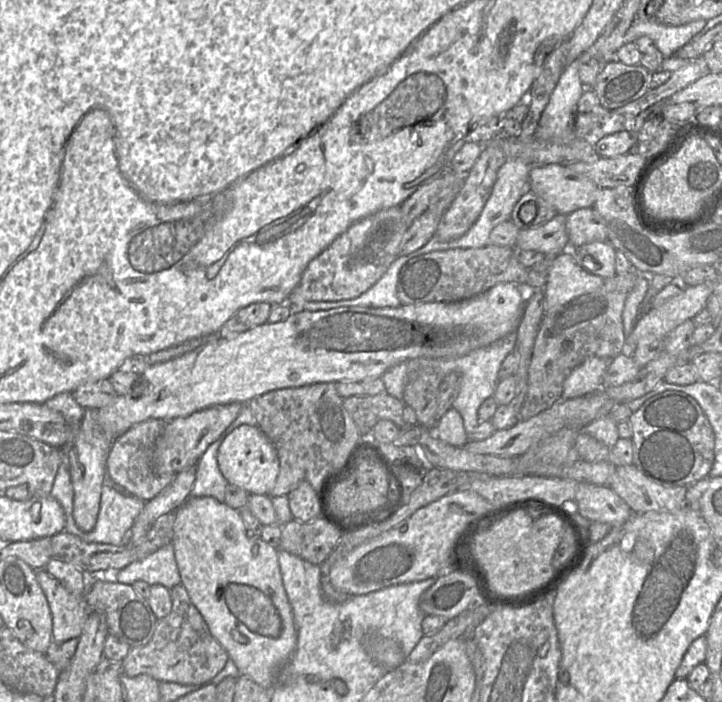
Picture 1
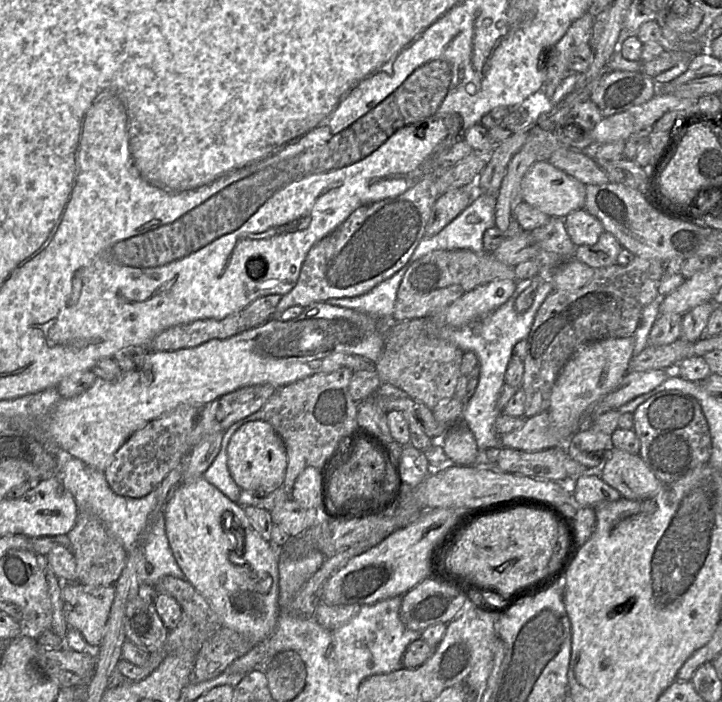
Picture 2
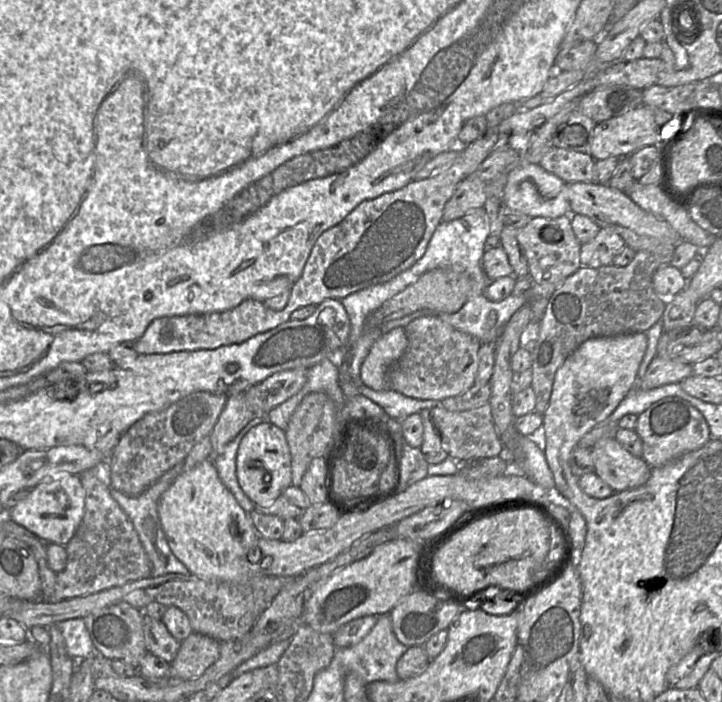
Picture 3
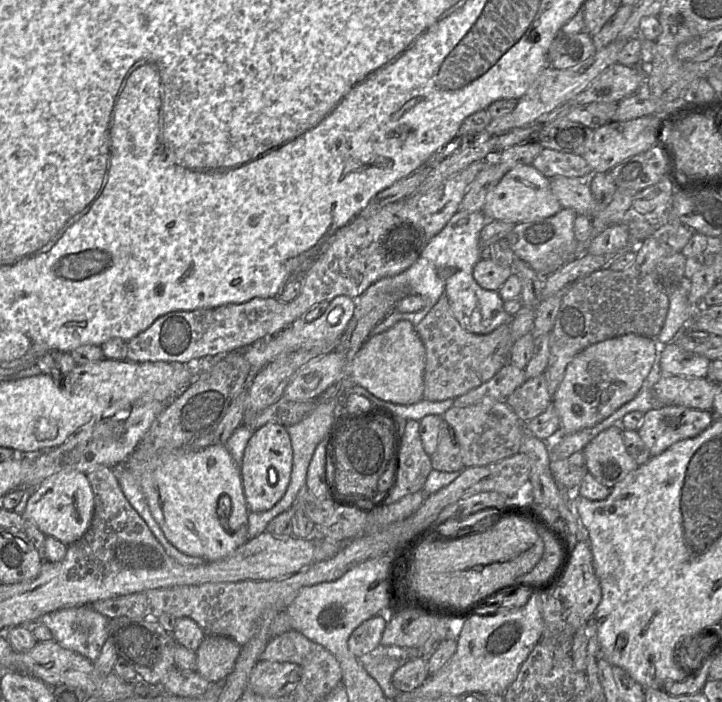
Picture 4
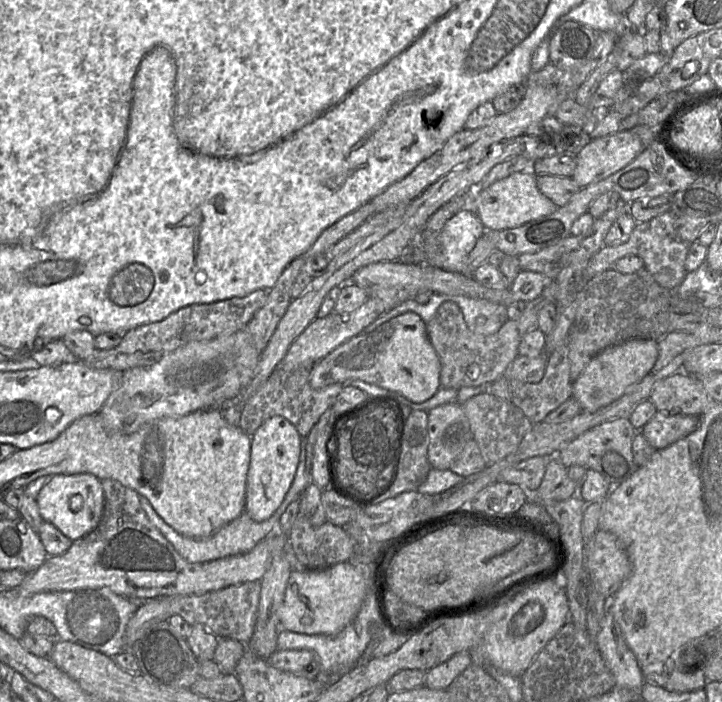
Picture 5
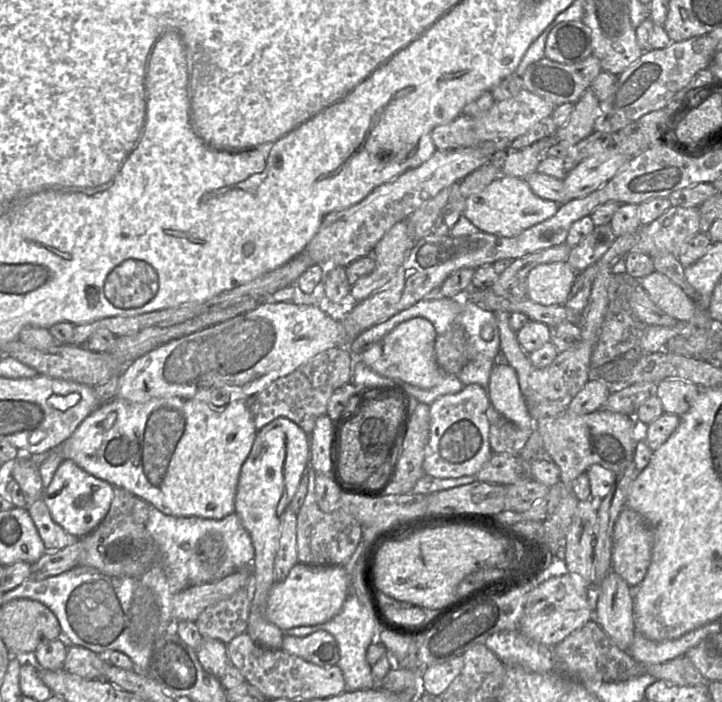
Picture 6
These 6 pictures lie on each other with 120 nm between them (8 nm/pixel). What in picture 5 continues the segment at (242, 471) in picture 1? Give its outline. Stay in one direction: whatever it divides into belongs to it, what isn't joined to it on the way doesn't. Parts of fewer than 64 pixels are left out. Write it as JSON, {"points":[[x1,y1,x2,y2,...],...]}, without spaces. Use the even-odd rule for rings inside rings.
{"points":[[281,416,266,420,251,436,244,513,254,521,267,520,283,502,299,464,301,438,296,428]]}

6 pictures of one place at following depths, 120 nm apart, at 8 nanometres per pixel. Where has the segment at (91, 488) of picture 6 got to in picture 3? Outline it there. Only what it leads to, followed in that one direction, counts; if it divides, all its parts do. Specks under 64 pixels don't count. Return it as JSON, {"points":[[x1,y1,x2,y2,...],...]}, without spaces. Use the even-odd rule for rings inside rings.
{"points":[[78,475,52,477,37,484,26,498,10,509,10,520,32,532,44,543,65,546,82,521,85,497,85,489]]}

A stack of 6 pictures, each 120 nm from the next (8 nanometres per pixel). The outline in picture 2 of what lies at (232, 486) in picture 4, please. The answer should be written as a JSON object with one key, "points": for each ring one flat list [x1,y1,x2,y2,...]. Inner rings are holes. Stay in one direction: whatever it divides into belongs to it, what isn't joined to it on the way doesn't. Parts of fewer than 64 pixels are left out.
{"points":[[203,476,187,484,180,484,171,499,164,507,166,535,174,558,184,573,185,579,207,600,210,607,217,614,222,628,232,629,245,636,253,646,266,640,272,635,279,616,279,549,270,541,265,541,253,528,253,523,244,512,244,508,227,498,219,489,210,484]]}

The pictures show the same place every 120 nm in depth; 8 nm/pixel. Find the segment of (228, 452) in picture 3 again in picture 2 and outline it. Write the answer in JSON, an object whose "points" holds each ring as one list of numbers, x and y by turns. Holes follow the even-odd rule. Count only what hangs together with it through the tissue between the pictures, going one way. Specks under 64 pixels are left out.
{"points":[[259,411,249,415,246,418,233,424,228,428,223,436,221,449,210,467,204,472,203,477,217,489,219,489,227,498,237,503,240,497,241,489,235,483,230,475,227,465,227,447,232,435,244,424,263,419,263,412]]}

